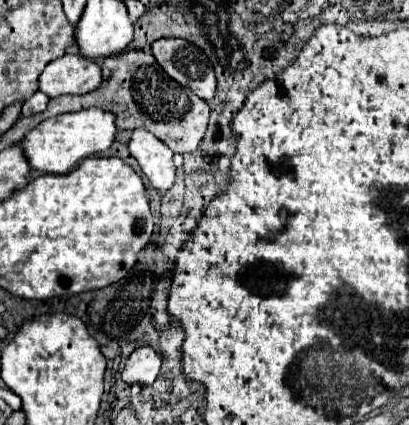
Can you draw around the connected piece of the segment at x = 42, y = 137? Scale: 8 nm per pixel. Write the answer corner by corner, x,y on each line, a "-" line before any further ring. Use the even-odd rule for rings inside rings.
85,109
77,113
57,115
39,123
23,137
19,145
31,169
37,169
41,173
67,173
79,161
95,153
107,151
115,139
115,133
117,133
115,117
111,117
111,113
101,111
101,109

